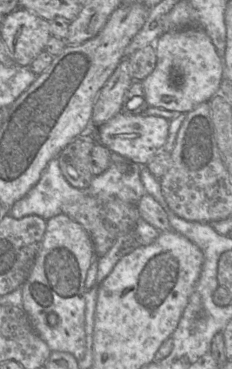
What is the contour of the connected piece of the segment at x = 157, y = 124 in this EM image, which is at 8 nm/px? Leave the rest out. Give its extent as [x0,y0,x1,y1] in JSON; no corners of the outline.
[97,113,170,165]

